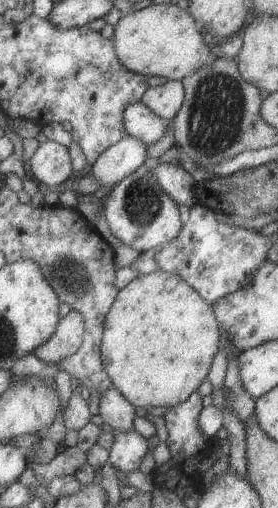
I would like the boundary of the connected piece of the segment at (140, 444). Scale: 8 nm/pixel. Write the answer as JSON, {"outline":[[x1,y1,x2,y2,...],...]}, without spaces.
{"outline":[[113,431,114,440,107,461,125,474,138,470,142,456,148,452,146,440,136,431]]}

